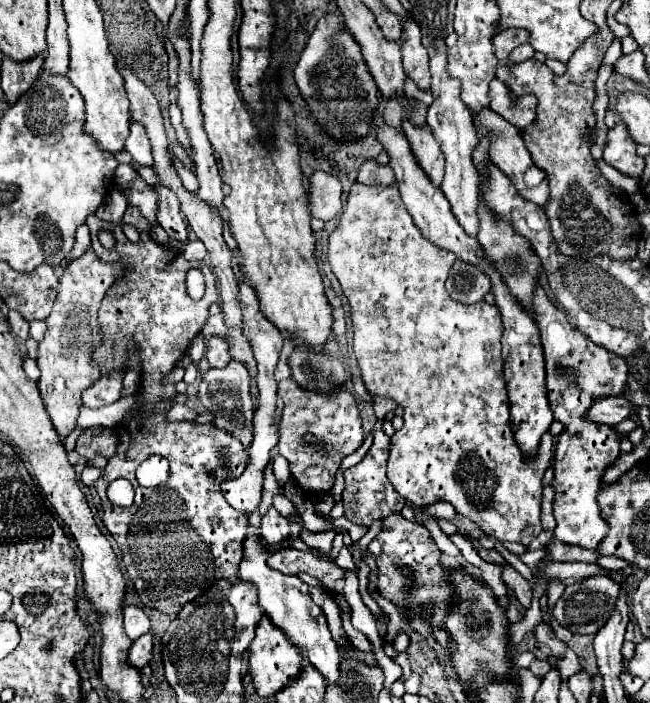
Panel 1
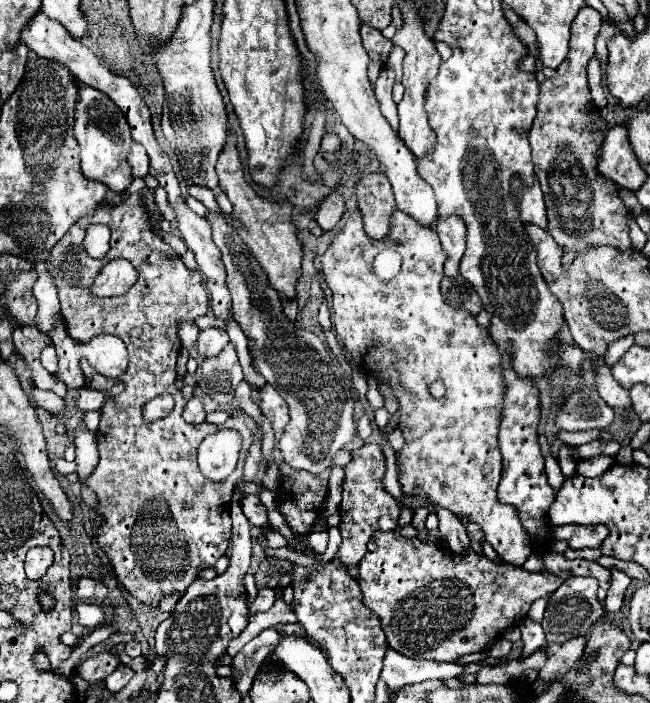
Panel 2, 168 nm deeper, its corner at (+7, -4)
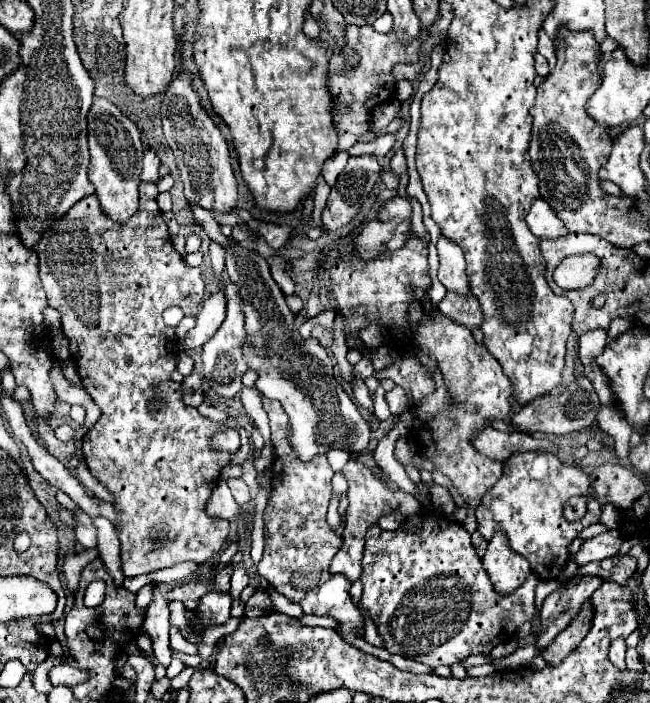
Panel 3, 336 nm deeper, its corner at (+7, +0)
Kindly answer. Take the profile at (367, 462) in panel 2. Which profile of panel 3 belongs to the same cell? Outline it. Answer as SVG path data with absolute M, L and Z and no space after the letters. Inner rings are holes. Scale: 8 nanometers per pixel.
M349 459L347 465L343 467L343 475L349 483L349 507L347 507L347 523L345 523L345 531L343 531L343 545L337 551L337 555L331 561L329 573L331 575L345 575L351 583L357 581L361 577L361 555L363 555L363 545L365 545L365 531L367 527L371 527L371 523L377 523L379 515L383 513L391 513L391 511L401 511L403 515L413 515L415 511L421 509L421 505L417 503L417 499L409 493L403 493L399 489L391 489L387 487L385 481L381 481L379 477L375 477L361 461L353 461Z

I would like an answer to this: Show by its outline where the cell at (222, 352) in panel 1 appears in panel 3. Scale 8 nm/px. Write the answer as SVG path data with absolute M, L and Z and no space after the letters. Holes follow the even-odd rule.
M221 291L213 293L201 307L201 311L195 315L195 327L185 335L185 349L201 347L215 335L219 329L219 323L223 323L225 315L225 295Z

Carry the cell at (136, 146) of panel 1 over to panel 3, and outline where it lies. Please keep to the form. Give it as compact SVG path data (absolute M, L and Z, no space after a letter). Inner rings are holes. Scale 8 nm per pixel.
M145 151L145 155L143 155L143 175L141 175L141 179L149 181L149 183L157 183L161 179L159 157L153 151Z

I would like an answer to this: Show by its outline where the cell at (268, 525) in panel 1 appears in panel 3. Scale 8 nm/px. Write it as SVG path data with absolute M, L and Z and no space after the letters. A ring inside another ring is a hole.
M229 479L227 485L229 485L231 495L235 497L235 501L237 501L239 505L247 505L247 503L249 503L251 495L249 495L249 487L245 485L243 479Z

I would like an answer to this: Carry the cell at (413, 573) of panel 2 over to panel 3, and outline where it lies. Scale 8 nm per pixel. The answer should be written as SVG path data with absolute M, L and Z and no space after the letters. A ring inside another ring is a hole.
M423 509L407 517L395 531L383 531L379 525L371 525L365 535L361 581L361 605L371 613L385 649L429 667L449 667L469 655L489 655L495 645L509 639L525 621L531 623L535 637L541 635L541 619L535 605L535 587L539 579L531 575L531 579L527 579L515 595L499 599L487 579L487 573L483 571L475 547L471 545L471 535L463 529L463 525L439 511L425 513Z

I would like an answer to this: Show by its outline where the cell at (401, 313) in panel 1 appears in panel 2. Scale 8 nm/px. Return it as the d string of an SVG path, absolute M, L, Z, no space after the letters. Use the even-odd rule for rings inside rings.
M355 211L349 215L345 227L339 231L339 235L331 241L331 245L327 247L323 259L321 259L321 271L325 275L325 281L333 293L333 325L337 331L339 341L343 343L345 351L351 353L353 363L363 369L365 373L373 375L377 379L379 387L389 387L393 397L399 401L399 415L401 415L401 425L399 429L403 431L405 437L405 445L401 451L397 451L397 469L399 469L399 483L401 483L401 491L407 497L415 497L423 503L429 505L439 505L443 509L449 509L455 517L459 519L469 519L471 523L477 523L481 527L481 531L485 533L485 541L489 545L493 545L493 549L499 553L499 557L515 567L521 567L525 563L525 559L533 553L531 551L531 539L527 535L527 529L523 529L521 519L519 519L519 511L515 511L513 505L501 503L497 497L497 485L501 479L501 453L499 453L499 445L497 445L497 429L499 429L499 419L501 419L501 397L503 397L503 381L501 381L501 353L497 343L493 341L491 333L487 327L481 327L477 323L477 319L469 313L469 311L461 311L461 309L453 309L449 307L443 299L441 299L441 279L443 279L443 263L447 259L445 249L439 243L439 235L427 227L419 227L419 223L415 223L415 219L411 219L409 215L405 215L403 211L393 211L391 215L391 229L387 239L375 241L369 239L365 229L363 229L363 215L361 211ZM433 381L441 381L445 385L445 395L441 399L435 399L429 393L429 385Z

